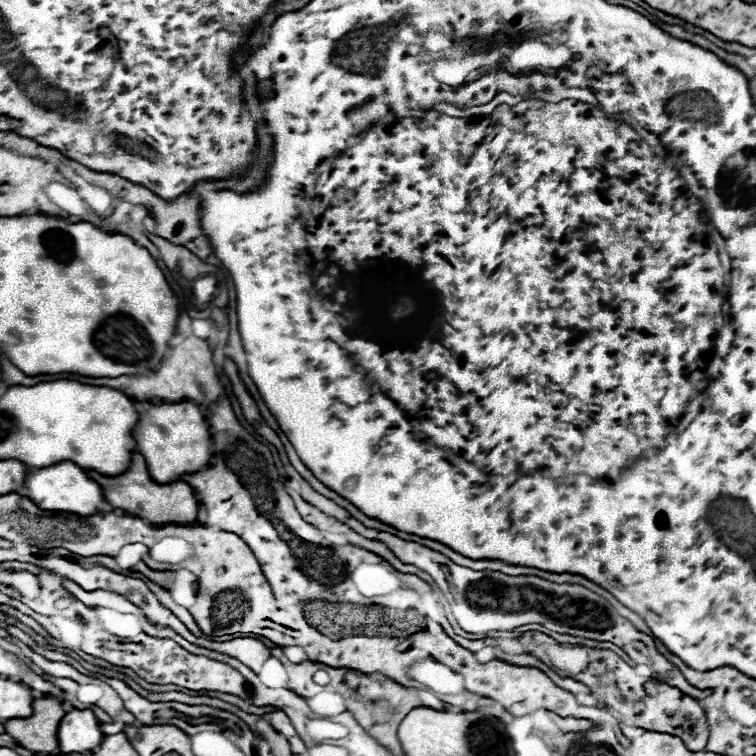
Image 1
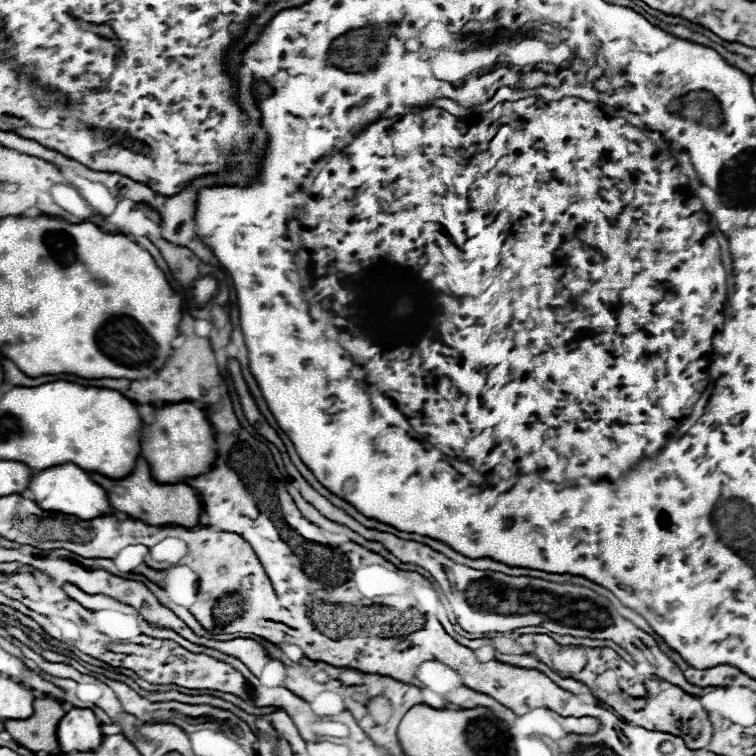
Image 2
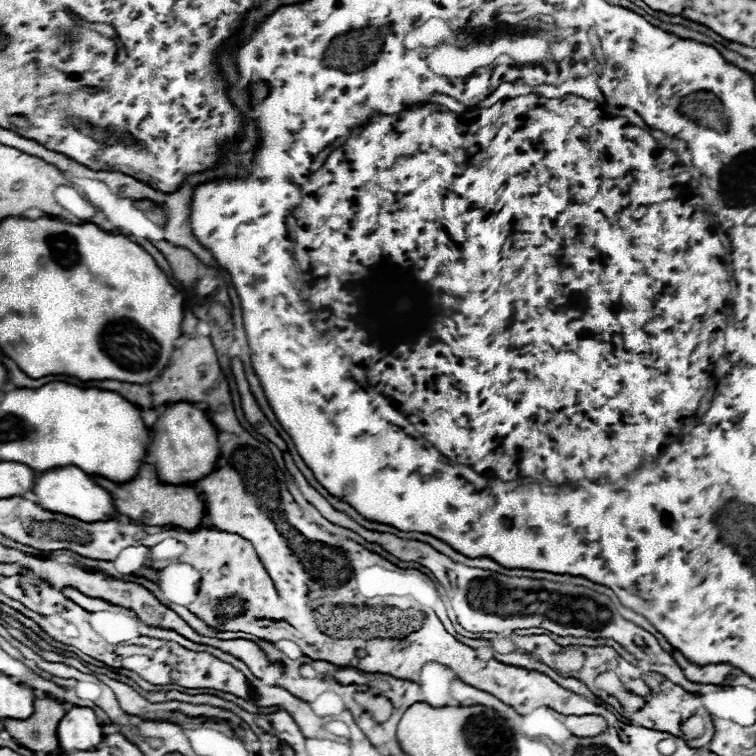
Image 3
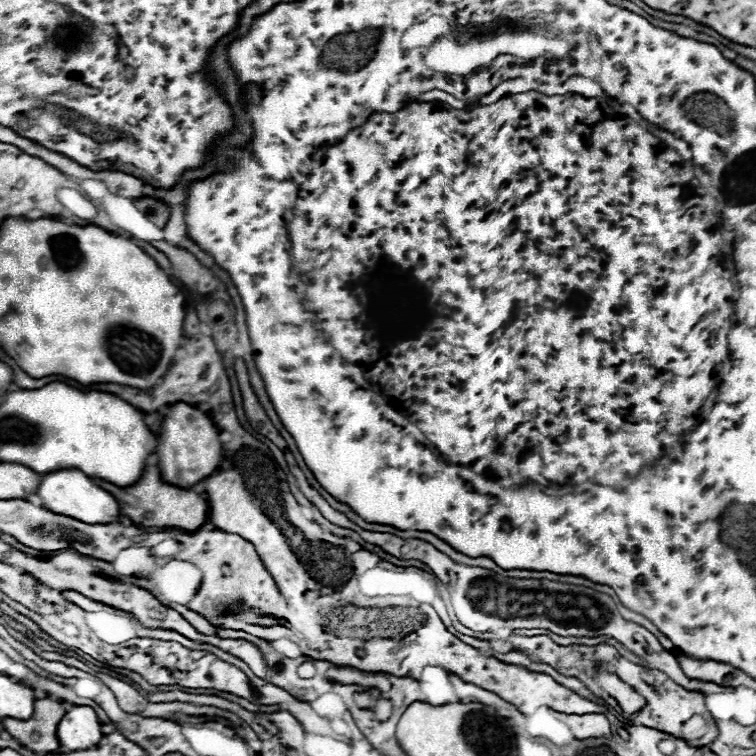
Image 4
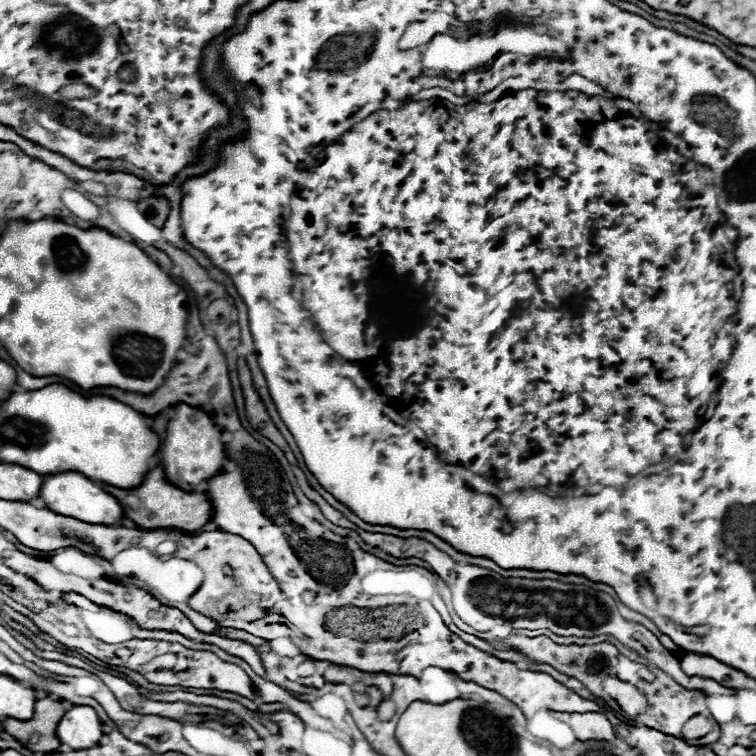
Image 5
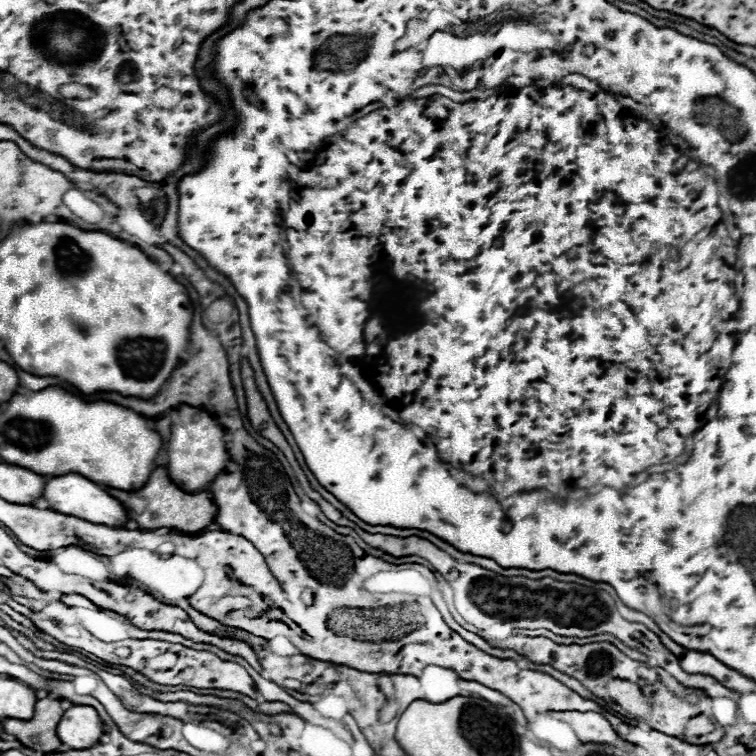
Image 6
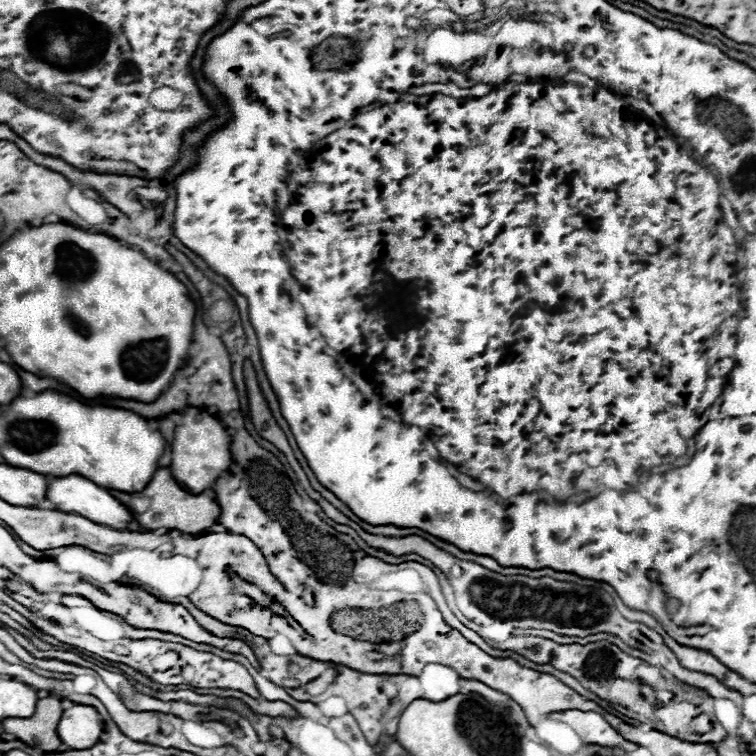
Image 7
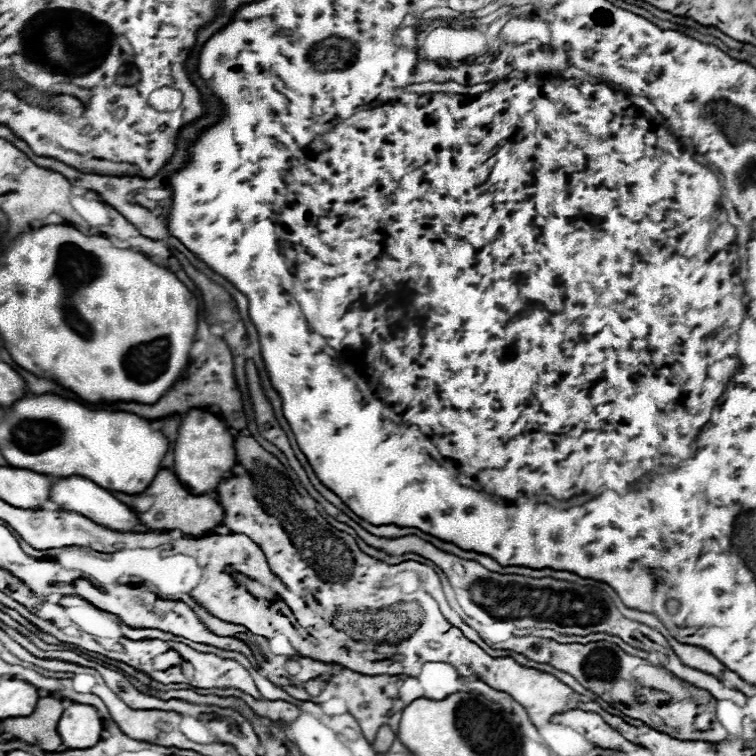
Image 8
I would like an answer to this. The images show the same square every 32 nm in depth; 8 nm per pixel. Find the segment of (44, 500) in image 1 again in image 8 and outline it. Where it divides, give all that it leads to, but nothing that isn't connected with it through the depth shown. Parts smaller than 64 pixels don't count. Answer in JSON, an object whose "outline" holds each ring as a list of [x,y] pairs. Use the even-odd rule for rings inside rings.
{"outline":[[[82,476],[58,478],[50,490],[50,500],[56,502],[62,510],[76,512],[76,514],[80,514],[80,516],[84,516],[84,518],[88,518],[88,520],[92,520],[104,528],[116,528],[116,532],[132,532],[136,526],[140,526],[140,520],[130,506],[126,506],[124,502],[114,498],[102,486],[98,486],[92,480],[82,478]]]}

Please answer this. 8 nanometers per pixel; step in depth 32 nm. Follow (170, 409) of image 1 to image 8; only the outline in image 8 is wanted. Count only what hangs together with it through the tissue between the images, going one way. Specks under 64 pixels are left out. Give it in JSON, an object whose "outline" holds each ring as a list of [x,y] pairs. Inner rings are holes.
{"outline":[[[194,408],[180,418],[178,440],[174,446],[174,474],[180,478],[180,482],[184,482],[184,486],[192,494],[200,496],[206,492],[214,492],[220,480],[232,474],[234,466],[234,434],[222,420],[202,408]]]}

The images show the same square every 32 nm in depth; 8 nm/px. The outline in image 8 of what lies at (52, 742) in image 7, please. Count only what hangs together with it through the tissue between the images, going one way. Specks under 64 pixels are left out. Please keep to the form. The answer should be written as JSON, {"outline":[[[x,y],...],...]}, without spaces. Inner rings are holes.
{"outline":[[[46,696],[40,698],[36,704],[36,710],[30,716],[20,718],[4,718],[2,730],[12,734],[18,740],[24,740],[28,744],[38,744],[42,750],[58,750],[62,744],[56,726],[62,716],[62,700]]]}

